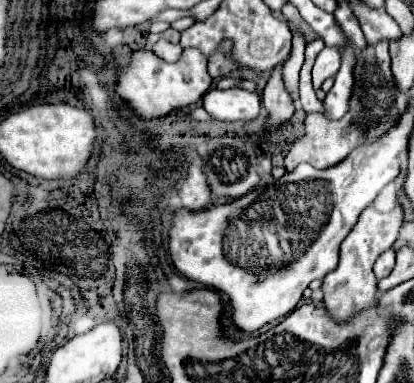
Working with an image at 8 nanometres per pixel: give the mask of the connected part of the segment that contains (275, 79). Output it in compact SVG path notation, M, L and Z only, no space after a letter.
M281 66L271 72L271 78L263 90L263 106L267 108L267 128L277 130L281 128L295 112L295 106L283 86Z

